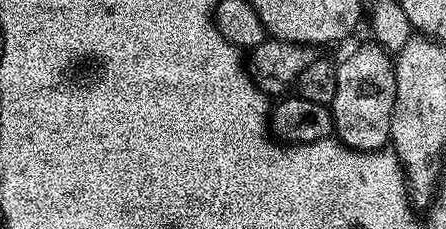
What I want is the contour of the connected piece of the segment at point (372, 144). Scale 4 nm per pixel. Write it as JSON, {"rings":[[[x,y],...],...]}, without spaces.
{"rings":[[[375,43],[358,46],[344,62],[336,65],[336,78],[338,87],[334,91],[334,99],[330,106],[335,140],[341,141],[346,147],[367,153],[385,148],[390,141],[390,119],[396,94],[396,66],[388,50]]]}

